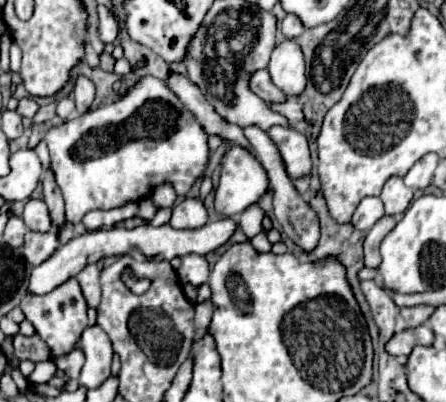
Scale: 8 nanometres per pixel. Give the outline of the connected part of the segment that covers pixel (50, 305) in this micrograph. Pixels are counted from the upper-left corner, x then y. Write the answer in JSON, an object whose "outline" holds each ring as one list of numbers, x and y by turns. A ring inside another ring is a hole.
{"outline":[[69,278,65,284,45,296,25,296,21,300,21,310,25,318,35,326,37,334,49,344,51,356,61,356,73,350,81,332,87,328,87,304,75,278]]}

